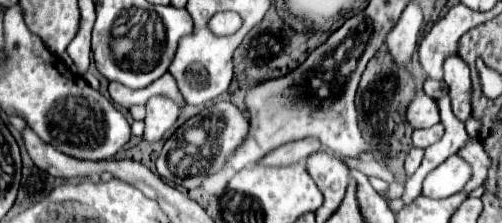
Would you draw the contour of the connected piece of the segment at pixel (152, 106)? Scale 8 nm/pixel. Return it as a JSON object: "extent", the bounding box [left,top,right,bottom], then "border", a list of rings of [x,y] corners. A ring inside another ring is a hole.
{"extent":[144,97,180,143],"border":[[[152,97],[146,105],[146,129],[144,139],[150,143],[160,141],[166,131],[170,131],[178,119],[180,109],[174,101],[166,97]]]}

